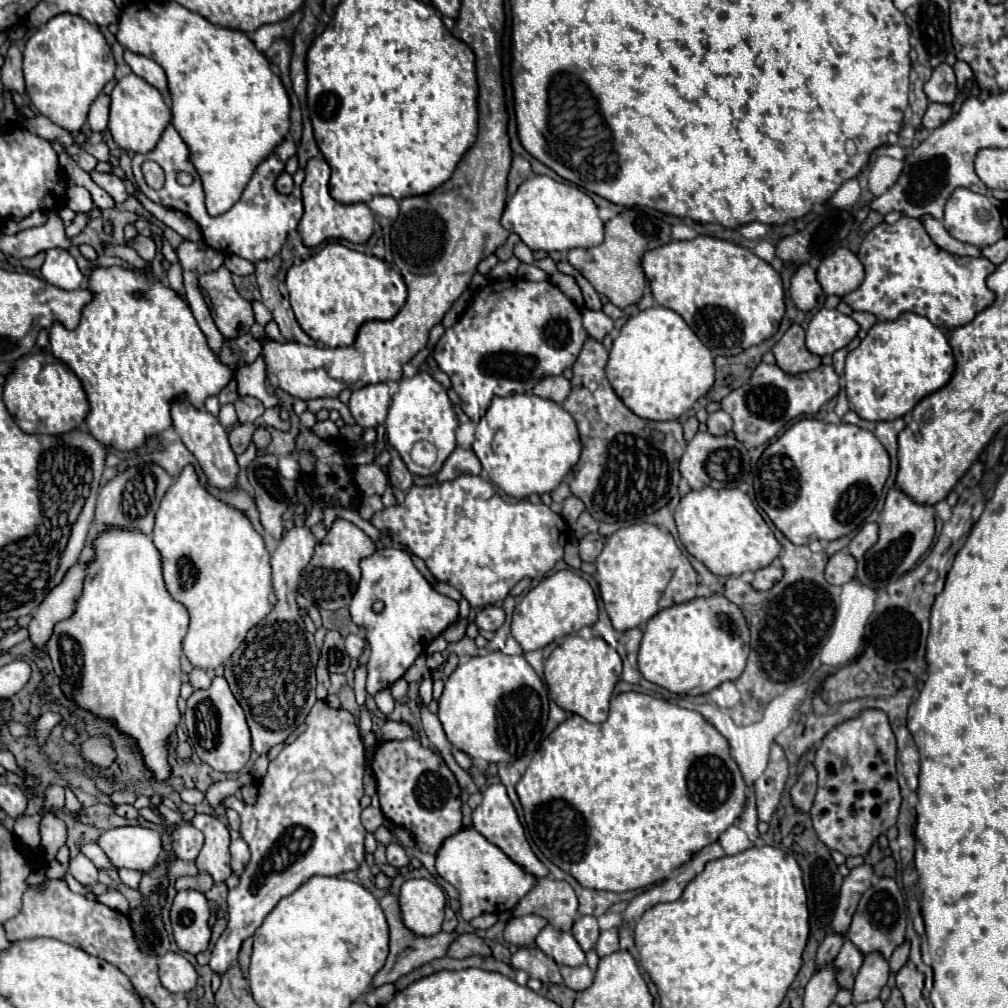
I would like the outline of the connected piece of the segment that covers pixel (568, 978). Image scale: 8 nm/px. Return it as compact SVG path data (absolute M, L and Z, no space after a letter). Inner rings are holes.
M579 965L579 967L561 967L561 975L567 987L571 987L573 991L583 991L587 989L587 985L591 985L593 981L593 971L587 965Z

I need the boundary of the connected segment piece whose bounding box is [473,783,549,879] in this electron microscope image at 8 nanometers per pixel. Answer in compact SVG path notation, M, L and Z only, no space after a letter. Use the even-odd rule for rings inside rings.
M501 783L497 785L491 785L483 791L483 801L481 805L473 811L473 827L487 839L491 841L493 845L497 845L513 863L517 863L519 867L523 867L527 873L531 873L533 877L541 879L541 877L547 877L549 875L549 869L537 859L537 855L531 851L531 845L527 843L525 839L525 831L523 831L523 825L517 817L517 811L511 803L511 799L507 797L507 791Z

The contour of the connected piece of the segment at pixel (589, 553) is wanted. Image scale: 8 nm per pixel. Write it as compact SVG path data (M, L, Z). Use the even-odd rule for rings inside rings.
M589 533L589 535L585 535L585 537L579 541L579 557L581 557L583 561L593 563L593 561L597 559L597 555L601 553L603 543L605 543L605 539L603 539L599 533Z

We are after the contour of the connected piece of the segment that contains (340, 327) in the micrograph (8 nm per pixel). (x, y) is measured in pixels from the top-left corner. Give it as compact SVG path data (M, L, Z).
M327 243L317 255L287 271L289 301L297 323L325 347L353 345L357 331L367 321L393 319L407 299L403 277L383 259L349 249L341 243Z

